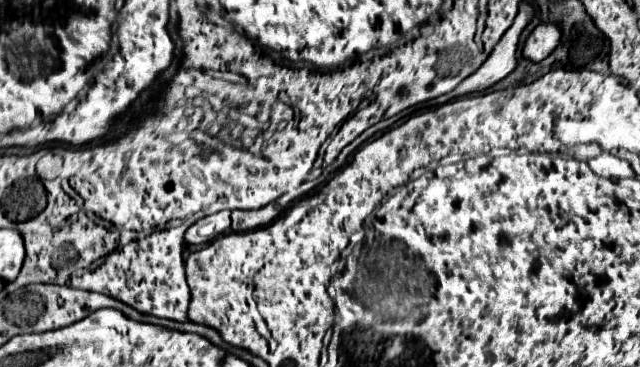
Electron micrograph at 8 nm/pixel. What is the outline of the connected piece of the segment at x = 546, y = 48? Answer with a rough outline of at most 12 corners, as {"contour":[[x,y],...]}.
{"contour":[[539,24],[523,56],[541,62],[559,44],[559,24]]}

